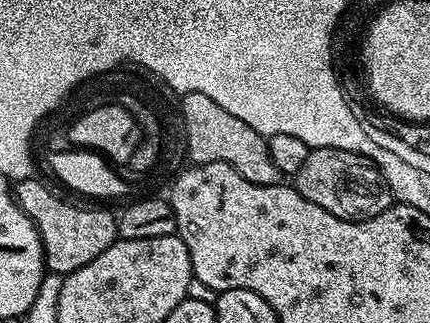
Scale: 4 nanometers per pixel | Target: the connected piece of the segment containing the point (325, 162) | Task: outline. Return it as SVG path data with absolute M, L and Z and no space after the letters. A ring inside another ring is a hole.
M314 147L310 150L303 169L295 176L295 186L307 201L315 201L327 213L335 213L340 219L370 219L394 206L393 190L382 177L380 169L363 155L347 149Z

